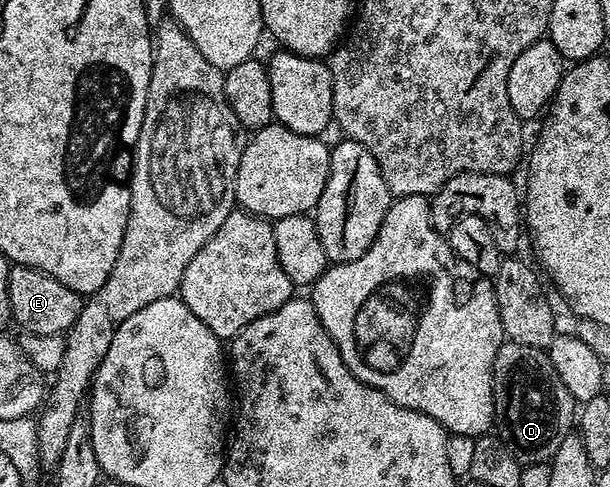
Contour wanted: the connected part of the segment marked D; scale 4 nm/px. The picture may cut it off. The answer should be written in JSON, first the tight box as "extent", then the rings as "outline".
{"extent":[493,339,575,466],"outline":[[[508,339],[501,342],[493,364],[493,416],[501,442],[515,455],[515,459],[520,461],[522,466],[552,462],[555,451],[559,451],[559,443],[563,443],[563,439],[574,428],[575,402],[571,391],[563,387],[559,371],[551,367],[551,359],[546,350],[523,347],[523,343],[515,343]]]}

